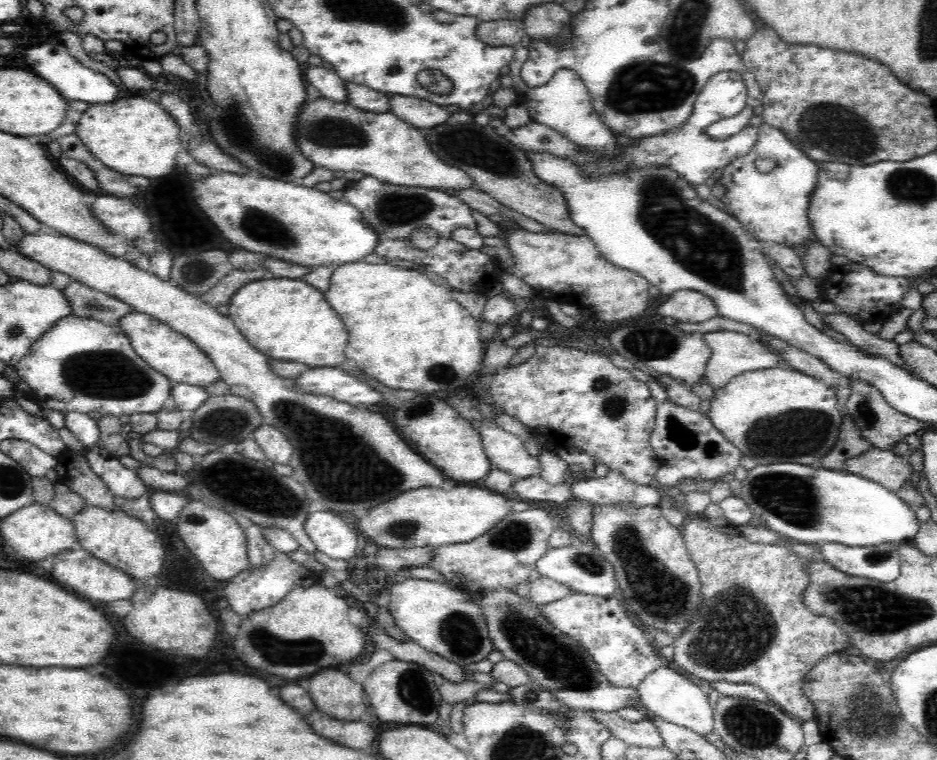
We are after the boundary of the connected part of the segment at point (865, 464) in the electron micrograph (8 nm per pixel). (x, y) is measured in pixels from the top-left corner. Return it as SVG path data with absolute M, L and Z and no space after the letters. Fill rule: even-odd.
M871 448L864 455L848 461L850 474L867 478L884 488L896 492L902 482L915 480L916 475L907 455L898 456L888 449Z

